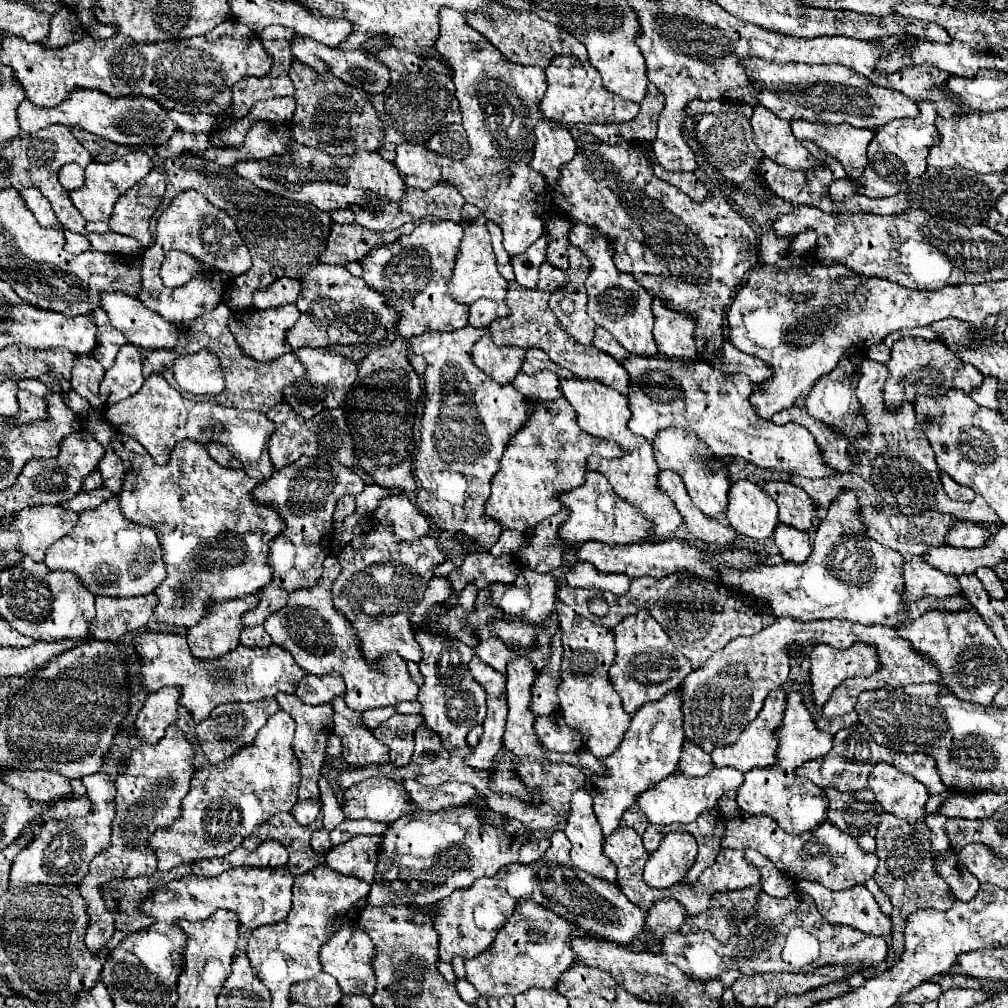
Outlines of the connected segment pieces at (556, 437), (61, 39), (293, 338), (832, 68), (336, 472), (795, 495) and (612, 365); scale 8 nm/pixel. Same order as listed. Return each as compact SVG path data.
M565 399L539 403L533 419L529 419L515 439L509 441L509 447L501 457L501 469L491 481L491 497L485 505L487 515L497 519L503 530L524 533L529 528L535 528L563 507L559 503L561 493L585 483L587 457L593 453L607 459L625 455L617 443L597 439L581 431L575 421L575 411Z
M63 7L51 15L49 35L39 45L43 45L43 47L65 47L65 45L79 41L83 35L85 35L85 29L81 27L75 11L69 11L67 7Z
M317 265L307 277L303 277L301 283L303 291L297 299L297 309L301 313L299 321L287 331L287 343L291 349L299 347L329 347L335 343L341 345L363 345L363 343L375 343L385 339L389 333L395 331L395 325L399 321L399 313L387 305L387 299L371 289L363 279L353 277L345 267L329 267L329 265Z
M741 59L741 65L757 91L755 99L779 119L805 119L823 123L849 123L853 127L877 129L899 117L917 117L917 103L895 89L877 87L863 75L837 65L769 63L765 59Z
M301 457L289 467L283 467L281 471L275 471L275 475L257 487L255 499L259 503L273 503L277 511L281 511L281 517L287 523L287 529L283 535L279 535L273 541L273 547L269 551L269 563L273 567L273 583L271 587L265 587L259 591L261 603L245 613L243 625L253 627L261 625L271 613L279 611L287 605L289 595L299 589L311 589L317 585L317 579L321 577L323 561L331 551L331 539L333 539L333 511L339 501L339 497L357 495L365 487L365 481L349 467L341 465L335 459L321 459L321 457Z
M765 481L763 491L777 501L781 523L795 527L799 531L811 529L813 501L809 499L809 495L805 495L801 487L785 481Z
M543 263L541 271L539 271L539 281L535 289L525 289L519 283L511 283L509 291L507 291L507 299L505 303L511 307L511 315L509 317L501 317L495 319L489 325L491 337L495 343L499 345L515 345L521 349L529 349L529 347L539 347L543 349L553 363L557 363L559 367L569 369L573 375L581 377L581 379L597 379L613 389L617 389L619 393L627 393L629 391L629 377L627 371L607 353L603 353L601 349L597 349L595 345L583 347L581 343L577 343L563 327L561 321L555 317L553 309L549 309L549 295L555 293L559 287L563 287L567 283L567 275L565 271Z

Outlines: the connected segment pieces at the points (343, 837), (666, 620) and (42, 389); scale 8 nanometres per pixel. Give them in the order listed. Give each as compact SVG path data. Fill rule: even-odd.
M345 819L339 827L335 827L331 831L331 843L339 845L357 835L383 835L387 831L387 827L383 829L383 825L389 827L389 823L377 823L377 821L365 821L365 819L361 819L361 821Z
M689 571L671 573L663 579L637 577L631 581L631 591L627 595L615 597L609 591L601 591L601 597L609 603L609 615L605 619L597 619L597 623L603 627L615 627L625 617L645 609L671 637L675 649L691 661L693 669L699 669L711 653L723 649L731 639L739 635L751 637L763 629L763 621L753 607L735 597L721 595L713 581Z
M31 379L19 381L17 387L19 387L19 389L27 389L27 391L31 391L31 393L37 393L37 395L47 395L47 393L49 393L49 389L47 389L43 383L39 383L39 381L31 381Z

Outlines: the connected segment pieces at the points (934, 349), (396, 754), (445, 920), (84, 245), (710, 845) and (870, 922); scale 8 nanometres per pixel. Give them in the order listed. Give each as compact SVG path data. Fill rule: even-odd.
M909 337L899 339L891 347L891 357L885 363L889 369L889 377L883 385L883 399L885 407L889 411L897 409L901 403L915 403L917 397L941 397L949 389L961 389L963 393L971 393L971 389L979 387L983 383L983 375L971 367L969 363L963 363L953 351L949 351L943 343L937 341L917 341L915 345L909 345Z
M395 713L391 719L373 729L373 735L389 747L391 763L401 767L411 761L415 749L415 731L423 727L423 715L403 715Z
M555 831L551 837L551 847L547 853L531 865L505 865L497 871L495 877L481 877L473 887L453 891L449 899L435 903L433 907L413 907L419 911L437 913L435 929L439 933L439 959L451 963L455 957L473 959L487 951L501 929L513 915L513 909L519 901L535 901L549 907L553 913L561 915L569 923L585 927L591 933L599 933L609 941L619 945L631 943L645 929L645 911L635 907L615 883L597 879L577 867L569 859L569 841L563 831Z
M67 231L65 235L67 235L65 249L67 249L69 253L73 253L73 255L79 255L79 253L85 253L87 249L91 249L89 241L87 241L83 235L77 235L77 233L71 233L71 231Z
M701 815L701 819L689 823L689 825L681 825L679 829L685 833L691 833L699 845L699 853L697 853L693 867L688 871L684 881L685 883L695 882L695 879L709 867L715 863L717 853L721 851L719 841L721 841L721 831L723 831L725 819L719 815Z
M811 883L811 895L819 913L833 925L849 925L867 935L885 937L891 933L891 919L879 911L875 897L863 885L845 891L829 891Z

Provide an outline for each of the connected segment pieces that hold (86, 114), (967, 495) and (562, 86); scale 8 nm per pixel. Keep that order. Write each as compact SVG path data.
M73 91L73 95L65 103L51 107L51 109L33 107L25 99L17 111L17 117L25 133L35 133L53 123L61 123L65 127L79 125L81 129L93 135L99 135L103 139L109 139L119 145L129 145L129 147L141 147L141 145L159 147L161 143L165 143L165 139L169 139L177 131L177 125L167 117L167 111L161 109L157 101L153 99L151 101L149 99L109 99L109 95L101 95L99 91Z
M939 473L939 479L945 487L945 493L953 499L953 501L973 501L975 499L975 491L961 487L959 483L955 483L947 473Z
M555 55L553 63L545 69L547 75L547 93L541 101L541 113L545 119L553 119L557 123L565 123L565 125L575 125L575 123L621 123L621 121L631 121L641 105L633 103L633 101L625 101L613 93L609 93L603 83L601 83L601 75L597 73L597 69L589 63L589 61L581 61L575 55Z

